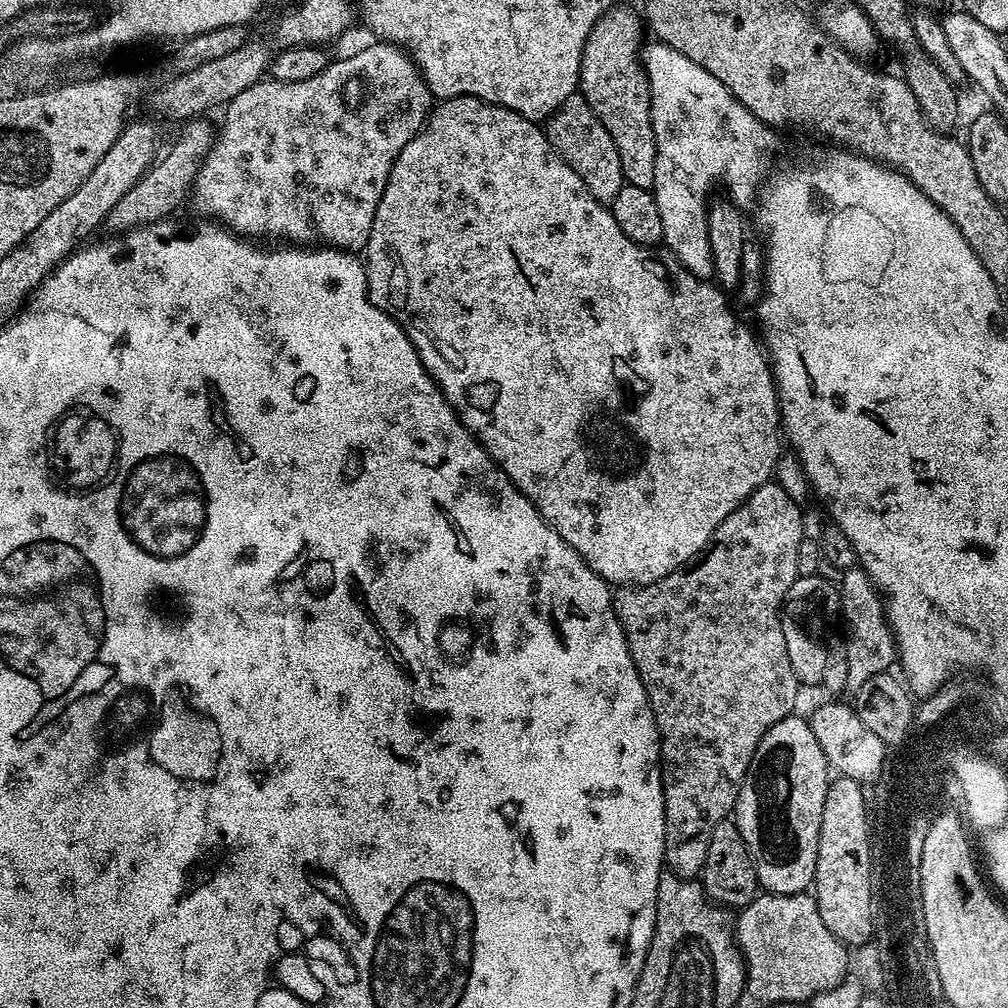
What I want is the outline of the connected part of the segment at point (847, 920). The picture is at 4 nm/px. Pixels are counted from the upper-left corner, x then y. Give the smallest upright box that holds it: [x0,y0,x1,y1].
[814,775,873,946]

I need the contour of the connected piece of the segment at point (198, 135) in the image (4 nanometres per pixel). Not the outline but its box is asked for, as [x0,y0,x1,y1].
[104,118,215,234]

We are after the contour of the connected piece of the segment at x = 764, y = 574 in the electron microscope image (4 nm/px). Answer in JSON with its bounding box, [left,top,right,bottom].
[612,482,806,880]

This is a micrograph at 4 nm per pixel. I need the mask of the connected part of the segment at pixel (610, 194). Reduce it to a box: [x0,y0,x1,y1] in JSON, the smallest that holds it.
[546,94,626,202]

